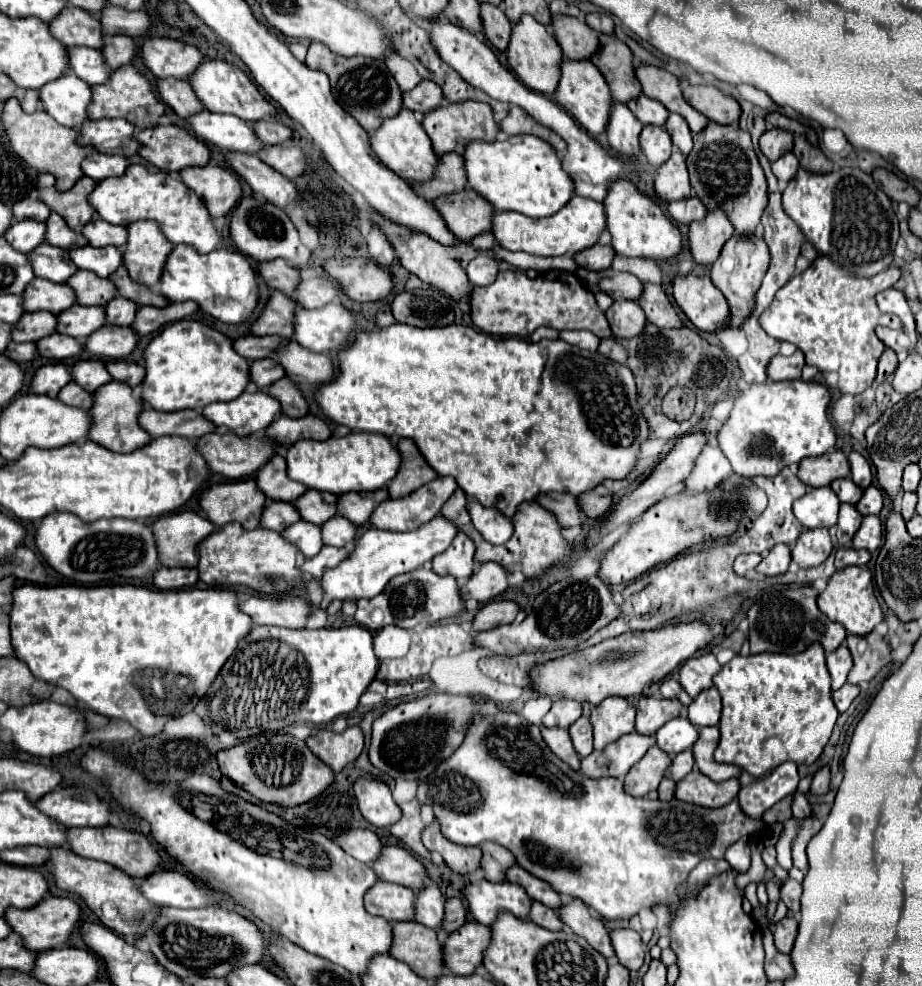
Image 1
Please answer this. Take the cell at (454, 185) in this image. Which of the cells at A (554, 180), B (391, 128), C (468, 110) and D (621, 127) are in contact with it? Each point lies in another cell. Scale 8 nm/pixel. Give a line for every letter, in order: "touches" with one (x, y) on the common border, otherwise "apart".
A: touches (464, 169)
B: touches (432, 177)
C: touches (450, 152)
D: apart

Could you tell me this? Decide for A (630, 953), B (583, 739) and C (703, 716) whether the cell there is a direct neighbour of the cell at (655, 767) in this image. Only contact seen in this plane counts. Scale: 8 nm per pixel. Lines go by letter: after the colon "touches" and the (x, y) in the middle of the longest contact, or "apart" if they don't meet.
A: apart
B: apart
C: apart

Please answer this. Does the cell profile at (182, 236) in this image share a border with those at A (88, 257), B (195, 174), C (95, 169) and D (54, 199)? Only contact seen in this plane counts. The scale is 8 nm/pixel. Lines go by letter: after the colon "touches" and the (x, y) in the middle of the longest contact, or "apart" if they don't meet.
A: apart
B: touches (197, 195)
C: touches (115, 176)
D: touches (89, 202)

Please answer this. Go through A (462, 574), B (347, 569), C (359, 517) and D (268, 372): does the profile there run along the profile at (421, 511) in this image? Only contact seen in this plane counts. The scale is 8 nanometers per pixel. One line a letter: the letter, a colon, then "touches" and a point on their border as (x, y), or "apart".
A: apart
B: touches (405, 531)
C: touches (376, 507)
D: apart

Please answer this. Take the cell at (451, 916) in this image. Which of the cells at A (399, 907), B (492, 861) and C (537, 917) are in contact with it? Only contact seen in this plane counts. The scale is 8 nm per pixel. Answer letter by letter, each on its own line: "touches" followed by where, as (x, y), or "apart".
A: apart
B: apart
C: apart

